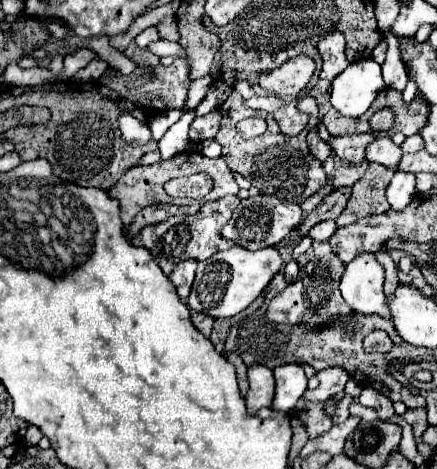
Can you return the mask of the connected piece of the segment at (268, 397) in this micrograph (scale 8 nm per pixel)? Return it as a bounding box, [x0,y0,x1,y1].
[245,366,275,414]

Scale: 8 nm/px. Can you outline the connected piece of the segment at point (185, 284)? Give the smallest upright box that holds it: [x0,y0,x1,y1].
[169,262,197,302]

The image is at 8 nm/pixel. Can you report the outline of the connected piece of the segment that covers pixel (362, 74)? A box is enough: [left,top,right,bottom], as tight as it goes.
[331,58,385,118]

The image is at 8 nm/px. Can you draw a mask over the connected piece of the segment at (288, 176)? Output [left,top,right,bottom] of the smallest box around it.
[215,92,327,204]

